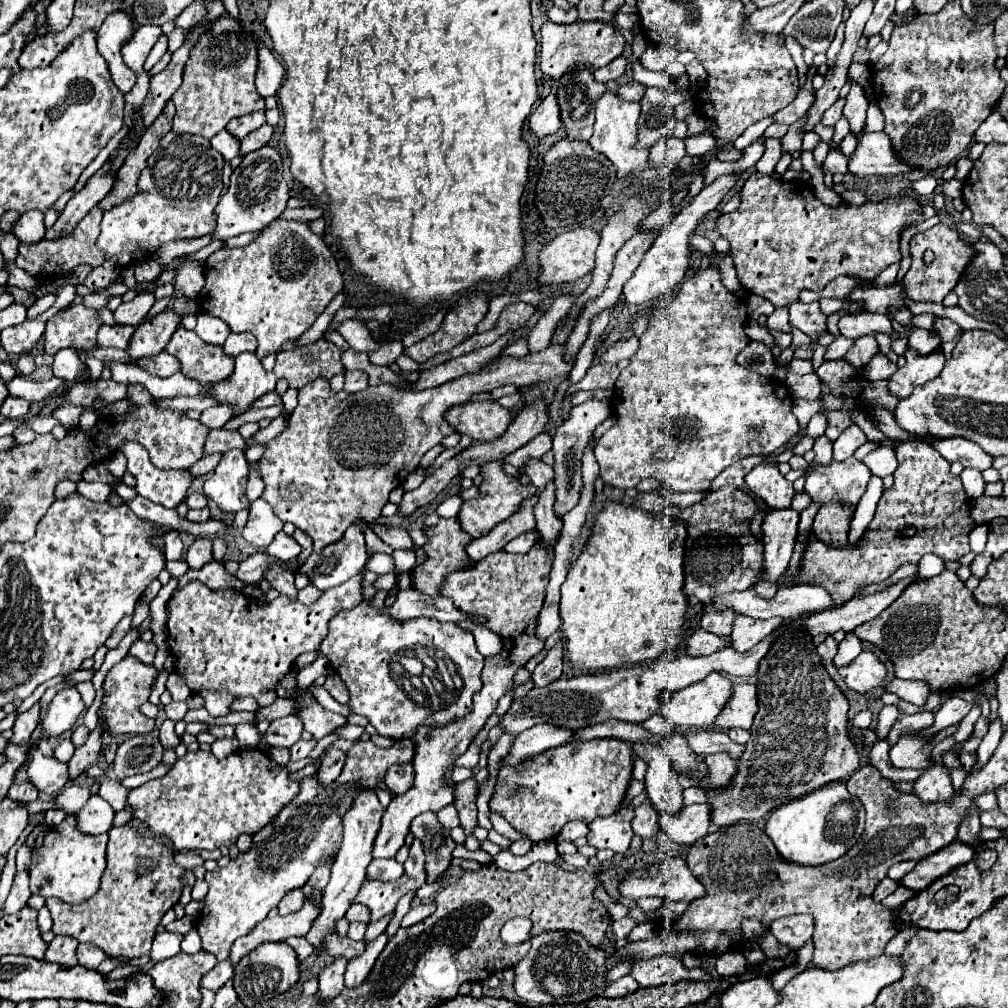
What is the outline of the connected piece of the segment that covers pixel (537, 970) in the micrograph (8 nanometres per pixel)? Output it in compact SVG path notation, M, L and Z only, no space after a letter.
M542 933L538 937L532 937L532 949L514 967L514 991L524 999L524 1005L528 1007L550 1005L550 993L554 993L554 1005L588 1001L596 997L604 987L604 959L604 951L586 945L578 933Z

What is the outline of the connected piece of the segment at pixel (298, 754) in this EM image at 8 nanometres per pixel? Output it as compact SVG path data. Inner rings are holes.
M312 739L312 741L300 741L300 743L296 743L292 749L290 749L290 759L292 761L298 761L298 759L304 759L304 757L308 757L310 755L310 751L316 747L316 741Z

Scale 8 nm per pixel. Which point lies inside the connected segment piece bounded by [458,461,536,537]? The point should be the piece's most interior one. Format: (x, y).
(500, 494)

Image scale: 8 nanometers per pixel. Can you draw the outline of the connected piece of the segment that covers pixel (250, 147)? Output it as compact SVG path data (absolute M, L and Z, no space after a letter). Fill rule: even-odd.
M264 123L264 125L258 127L254 133L250 133L248 137L244 137L244 139L242 139L242 153L246 155L246 153L250 153L250 151L256 151L256 149L264 147L264 145L270 141L272 131L274 131L274 127L268 125L268 123Z

